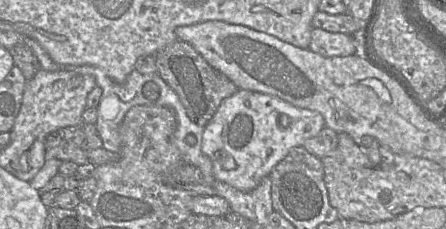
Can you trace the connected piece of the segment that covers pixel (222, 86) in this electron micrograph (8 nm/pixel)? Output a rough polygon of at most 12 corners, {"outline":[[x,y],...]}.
{"outline":[[190,43],[158,50],[159,75],[205,127],[239,90]]}

